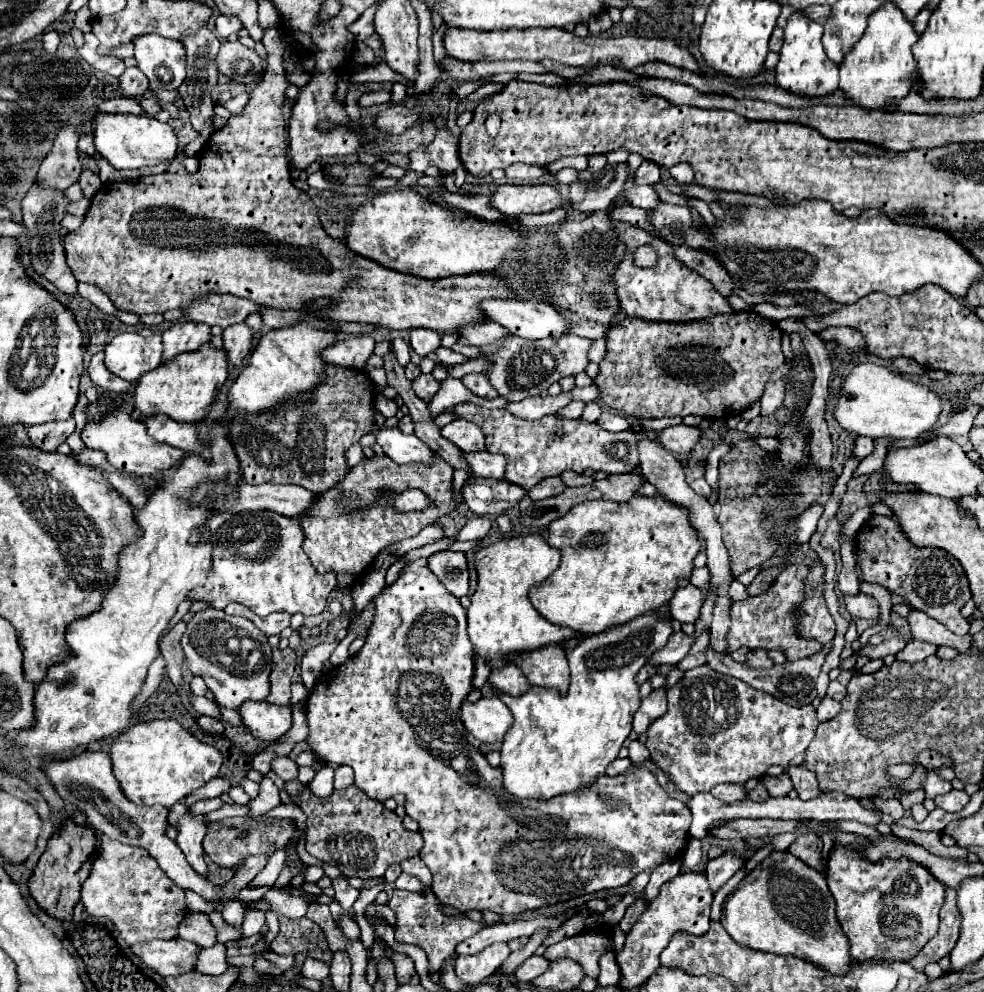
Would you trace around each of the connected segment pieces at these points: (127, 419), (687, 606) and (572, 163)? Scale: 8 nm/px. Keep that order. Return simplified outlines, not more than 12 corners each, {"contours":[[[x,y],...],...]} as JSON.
{"contours":[[[126,412],[86,424],[82,440],[114,468],[162,476],[184,452]],[[684,586],[668,602],[680,624],[696,622],[700,588]],[[586,156],[560,158],[550,164],[548,172],[556,174],[562,168],[582,172],[588,168]]]}

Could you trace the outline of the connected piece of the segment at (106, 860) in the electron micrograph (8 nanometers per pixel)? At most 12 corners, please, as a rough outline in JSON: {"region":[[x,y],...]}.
{"region":[[100,842],[82,904],[126,942],[188,912],[148,850]]}

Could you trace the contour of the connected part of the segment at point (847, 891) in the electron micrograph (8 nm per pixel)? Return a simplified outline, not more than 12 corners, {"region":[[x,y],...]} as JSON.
{"region":[[830,852],[856,962],[906,962],[946,886],[912,860]]}

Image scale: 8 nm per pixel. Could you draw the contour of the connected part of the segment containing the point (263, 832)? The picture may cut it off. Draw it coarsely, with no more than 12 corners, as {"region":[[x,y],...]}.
{"region":[[226,818],[204,838],[222,868],[288,846],[294,820]]}

